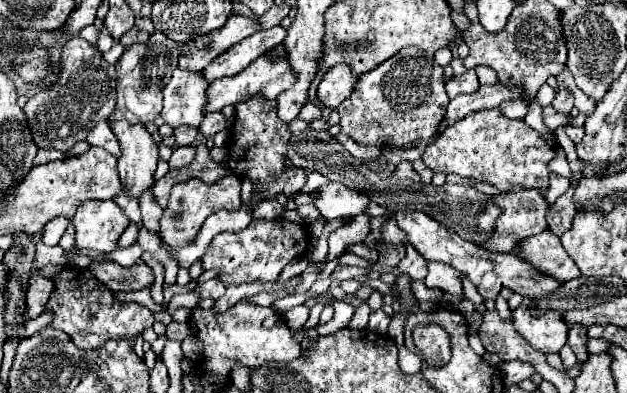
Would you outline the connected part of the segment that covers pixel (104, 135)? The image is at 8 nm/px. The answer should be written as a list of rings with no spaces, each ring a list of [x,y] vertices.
[[[100,121],[86,137],[86,141],[90,145],[98,145],[98,147],[104,147],[108,153],[114,153],[118,157],[118,141],[110,129],[110,125],[106,121]]]

